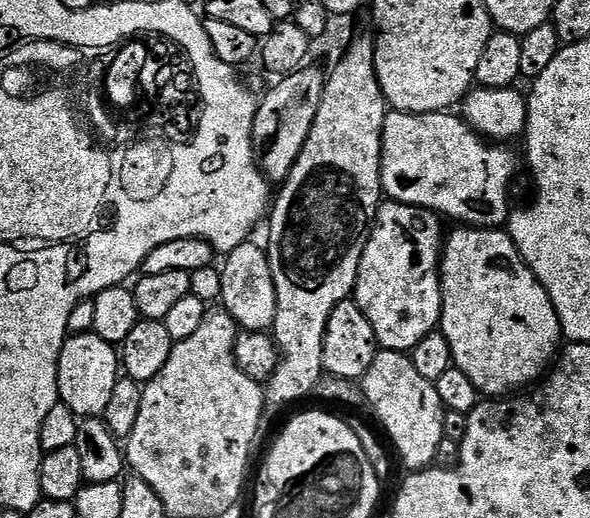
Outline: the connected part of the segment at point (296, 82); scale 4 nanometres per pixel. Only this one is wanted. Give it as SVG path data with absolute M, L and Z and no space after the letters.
M305 66L297 72L291 72L289 76L277 79L264 100L262 96L259 101L252 127L252 151L256 153L260 173L273 185L283 184L294 162L298 162L302 146L306 146L310 126L314 126L314 114L318 114L318 106L322 102L325 79L325 69Z

